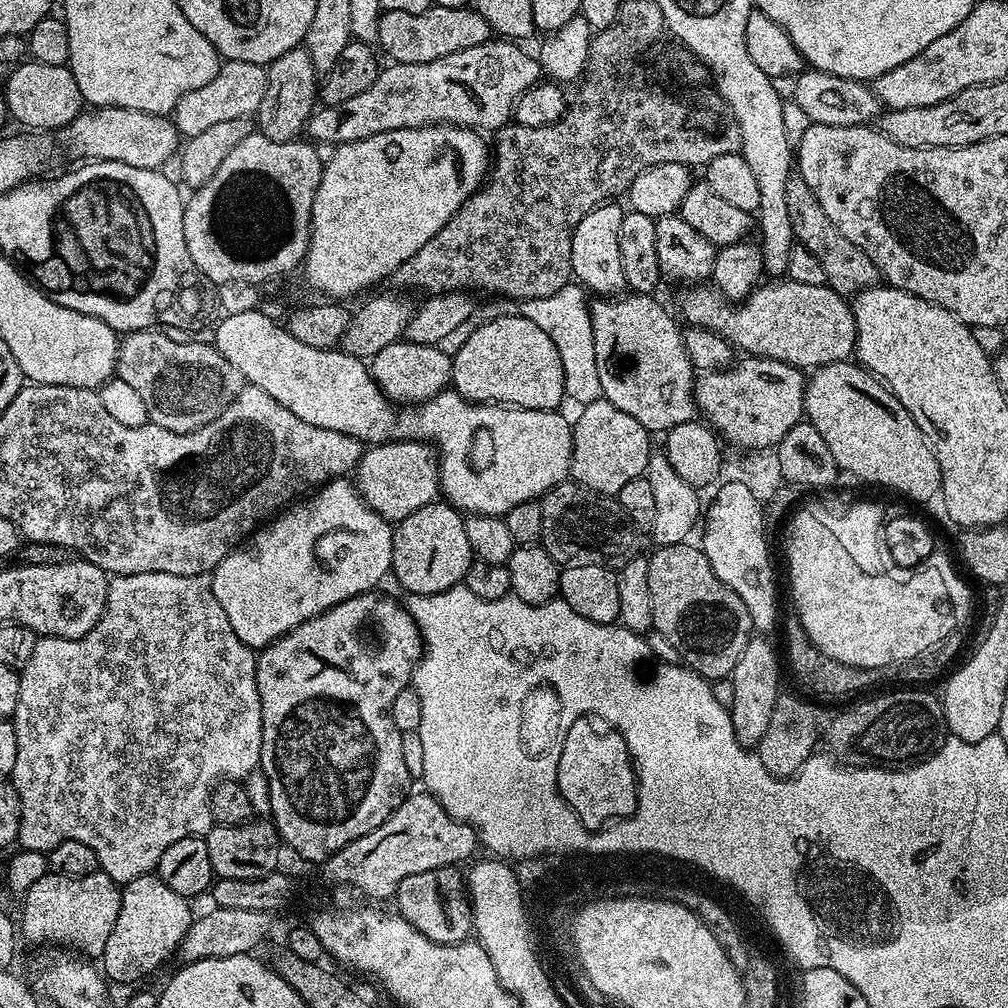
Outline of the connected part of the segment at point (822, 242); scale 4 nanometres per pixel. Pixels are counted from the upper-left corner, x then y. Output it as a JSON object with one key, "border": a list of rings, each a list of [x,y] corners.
{"border":[[[793,178],[788,181],[788,209],[795,243],[810,250],[810,254],[822,262],[824,283],[829,288],[842,297],[852,298],[881,283],[882,277],[874,262],[870,262],[870,258],[866,258],[866,254],[858,250],[858,246],[854,246],[854,242],[850,242],[850,238],[846,238],[846,234],[834,226],[834,222],[830,222],[830,218],[826,218],[826,210],[822,210],[818,198],[814,198],[810,186],[806,186],[804,180]]]}

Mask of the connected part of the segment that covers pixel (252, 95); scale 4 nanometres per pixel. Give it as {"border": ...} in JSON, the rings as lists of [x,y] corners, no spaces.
{"border":[[[224,60],[214,78],[206,82],[206,86],[190,90],[190,94],[186,94],[176,103],[174,123],[177,132],[181,137],[187,138],[194,134],[203,134],[209,126],[215,126],[218,122],[230,122],[230,118],[255,117],[262,106],[267,81],[268,70],[263,64]]]}

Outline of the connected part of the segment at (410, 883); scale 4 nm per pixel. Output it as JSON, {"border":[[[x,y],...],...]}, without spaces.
{"border":[[[459,867],[439,868],[436,872],[410,874],[398,882],[394,897],[395,911],[399,912],[410,926],[417,928],[426,938],[439,944],[458,944],[469,939],[473,931],[472,903],[468,901],[466,876]]]}

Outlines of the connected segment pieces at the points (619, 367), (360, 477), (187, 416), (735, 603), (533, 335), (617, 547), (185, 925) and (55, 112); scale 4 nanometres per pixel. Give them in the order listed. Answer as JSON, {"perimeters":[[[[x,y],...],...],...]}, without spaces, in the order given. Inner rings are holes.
{"perimeters":[[[[620,294],[615,298],[593,299],[590,309],[595,361],[599,381],[602,382],[603,399],[630,414],[630,418],[642,422],[649,433],[664,434],[682,422],[697,419],[698,409],[694,395],[694,369],[686,354],[681,325],[676,325],[677,317],[672,317],[656,298],[652,294]]],[[[389,440],[382,444],[365,447],[360,461],[356,463],[354,483],[360,497],[368,507],[389,522],[399,522],[414,514],[414,510],[422,510],[422,506],[433,503],[441,495],[440,465],[433,445],[418,440]]],[[[162,330],[127,333],[116,350],[115,375],[140,399],[151,423],[175,432],[193,432],[218,418],[242,387],[239,370],[215,346],[174,342]]],[[[666,544],[655,549],[656,553],[648,556],[650,574],[650,599],[654,602],[653,629],[677,652],[679,659],[705,680],[723,680],[731,677],[734,666],[746,650],[746,642],[752,639],[754,629],[750,613],[742,599],[728,585],[719,580],[711,568],[703,547],[683,544]]],[[[521,314],[476,324],[462,350],[452,357],[451,387],[477,404],[506,404],[550,412],[565,403],[562,360],[550,335]]],[[[565,482],[544,493],[540,500],[542,506],[542,534],[539,543],[554,558],[561,569],[570,566],[606,566],[619,570],[641,551],[637,529],[633,527],[624,511],[620,509],[619,499],[601,496],[575,482]]],[[[149,874],[139,876],[127,881],[120,893],[120,909],[114,922],[114,928],[110,930],[110,938],[106,941],[106,950],[102,957],[102,972],[113,985],[132,984],[143,976],[148,976],[156,971],[168,958],[180,947],[180,942],[186,930],[190,930],[194,919],[194,912],[188,909],[189,901],[182,894],[174,894],[166,882],[162,882],[159,876]]],[[[28,58],[11,70],[2,98],[8,104],[9,117],[25,129],[64,130],[85,111],[82,90],[78,90],[78,82],[74,82],[74,74],[66,66],[46,66],[46,62]]]]}

